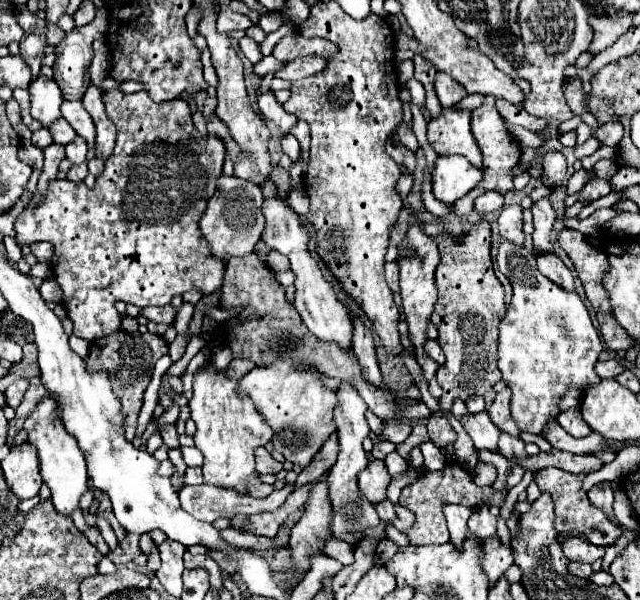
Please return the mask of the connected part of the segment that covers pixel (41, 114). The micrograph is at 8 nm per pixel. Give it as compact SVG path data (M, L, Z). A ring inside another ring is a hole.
M39 76L35 82L31 82L29 92L31 92L31 116L39 120L45 130L49 130L51 124L57 118L61 118L59 106L63 102L63 96L57 82Z

